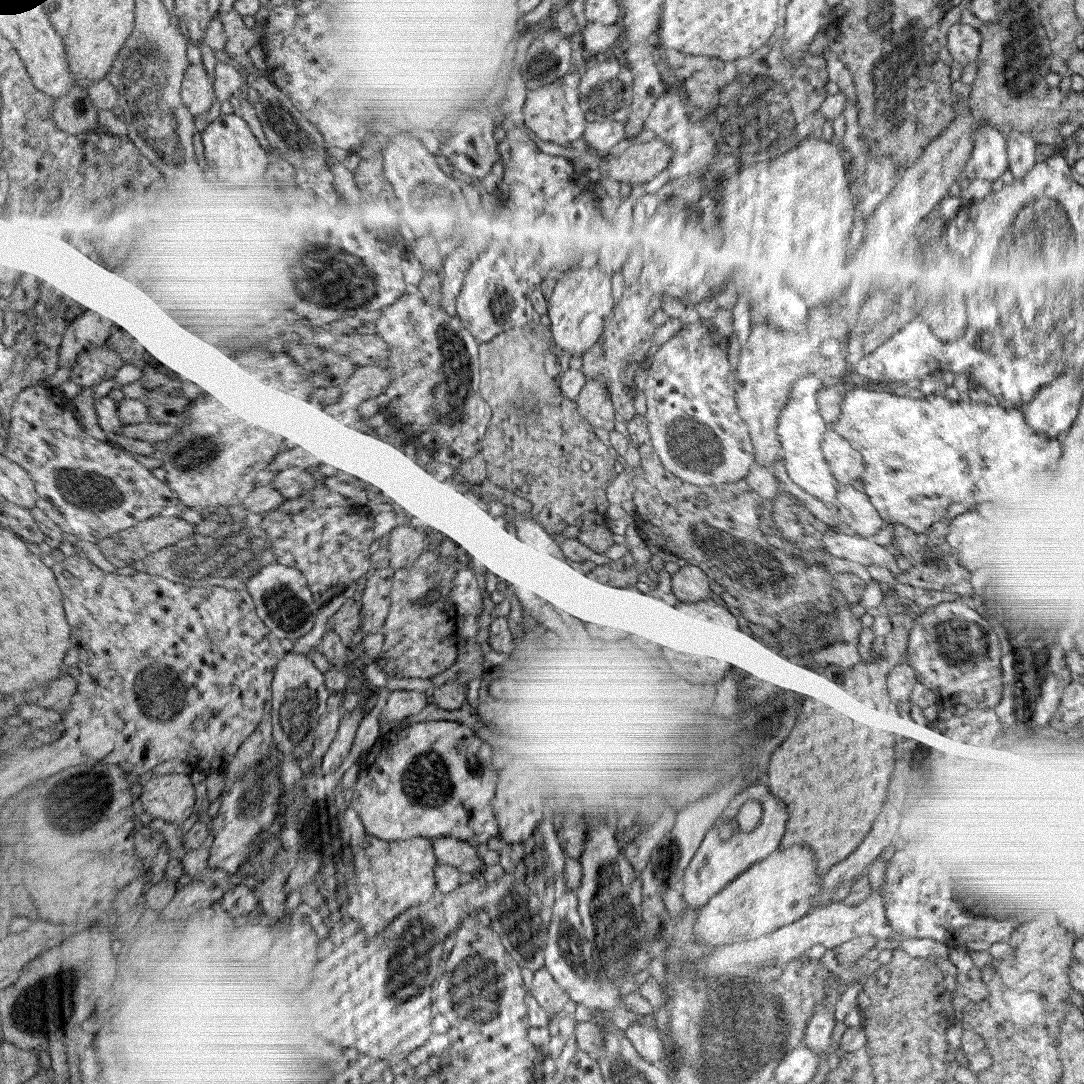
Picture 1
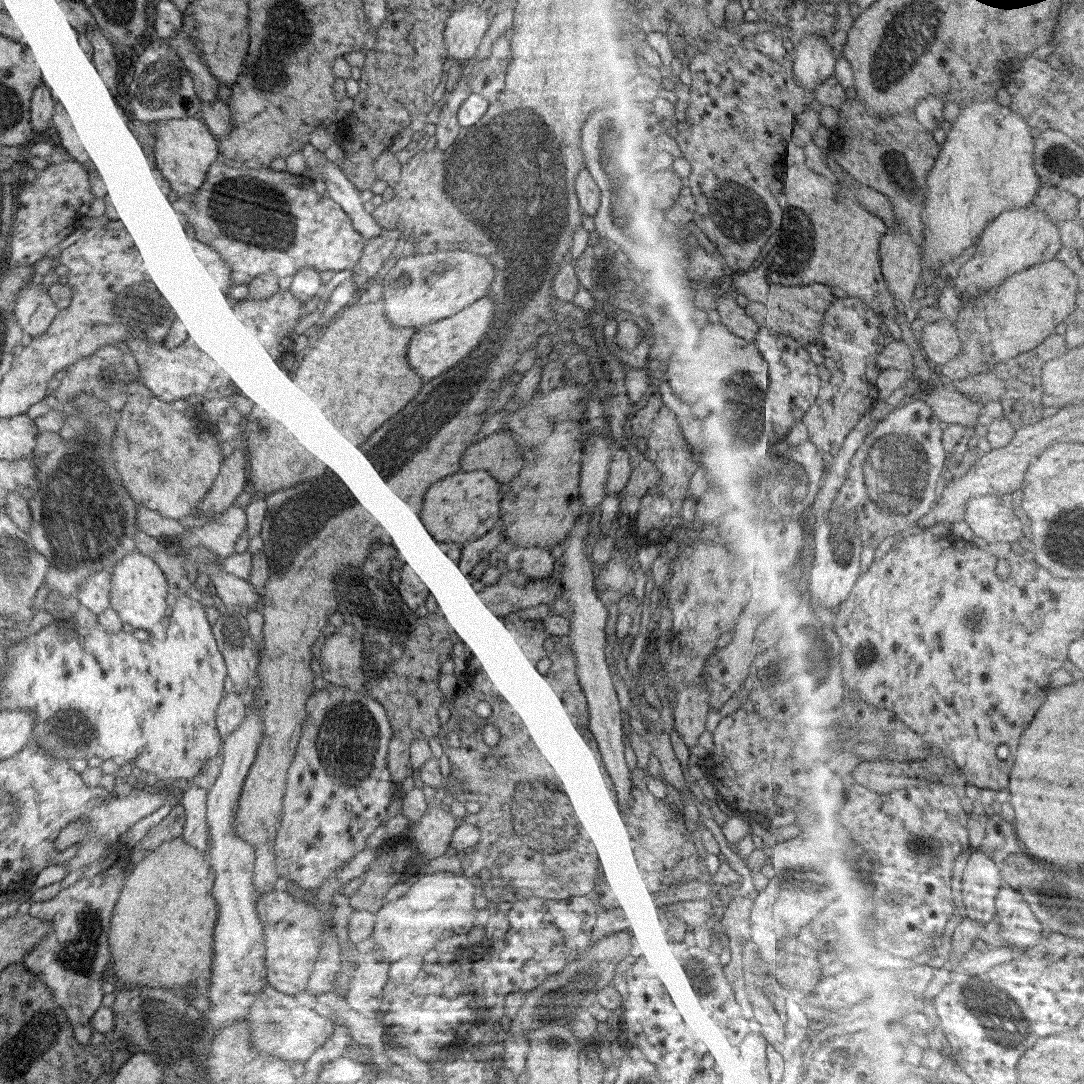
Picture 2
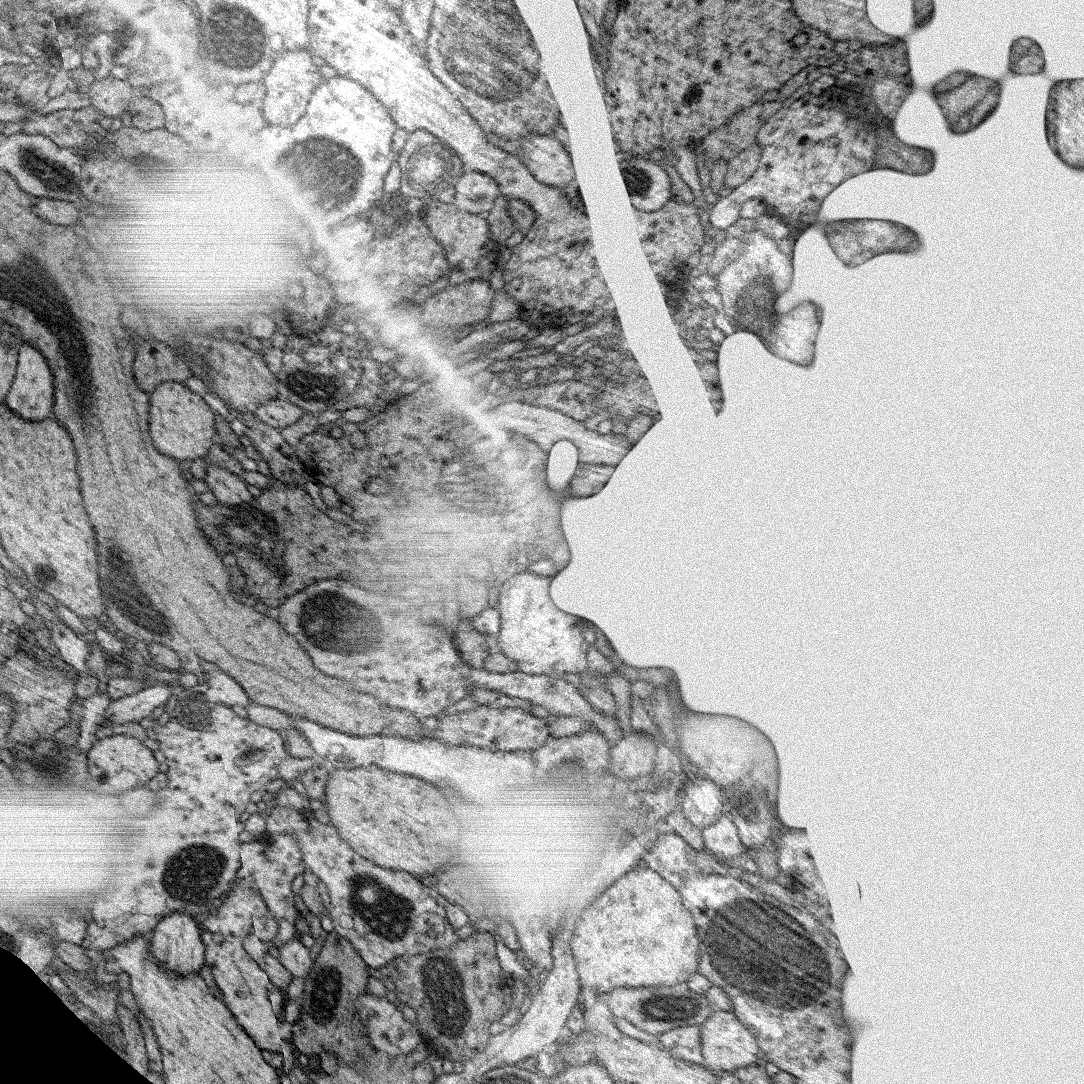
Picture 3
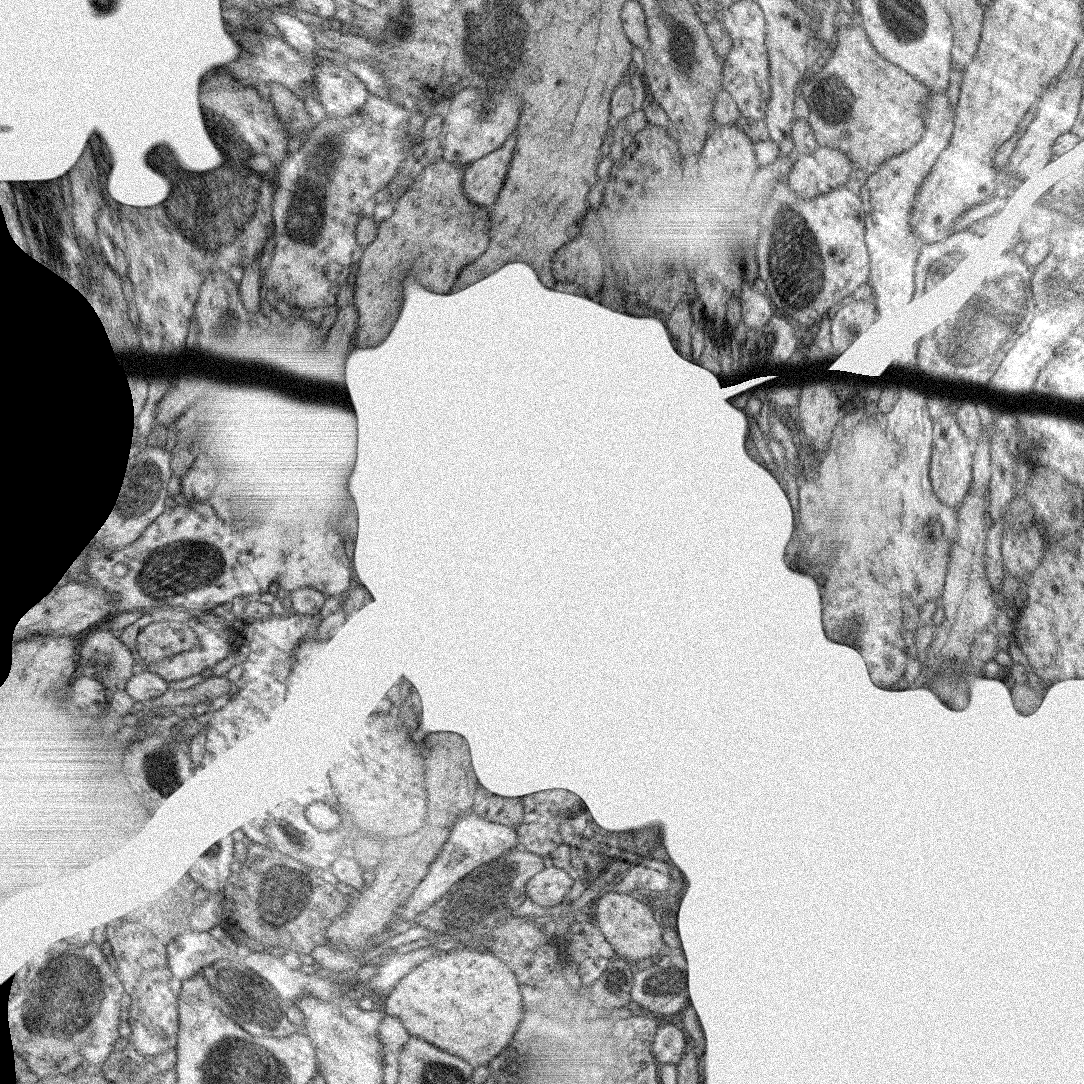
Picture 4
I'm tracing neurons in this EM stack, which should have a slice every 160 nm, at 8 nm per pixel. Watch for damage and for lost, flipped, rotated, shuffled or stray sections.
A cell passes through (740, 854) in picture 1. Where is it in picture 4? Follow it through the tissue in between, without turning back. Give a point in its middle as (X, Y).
(485, 179)

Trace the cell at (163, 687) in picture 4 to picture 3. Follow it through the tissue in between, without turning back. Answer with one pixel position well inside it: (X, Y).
(296, 957)

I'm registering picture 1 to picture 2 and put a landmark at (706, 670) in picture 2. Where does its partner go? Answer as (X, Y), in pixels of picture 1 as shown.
(394, 605)

